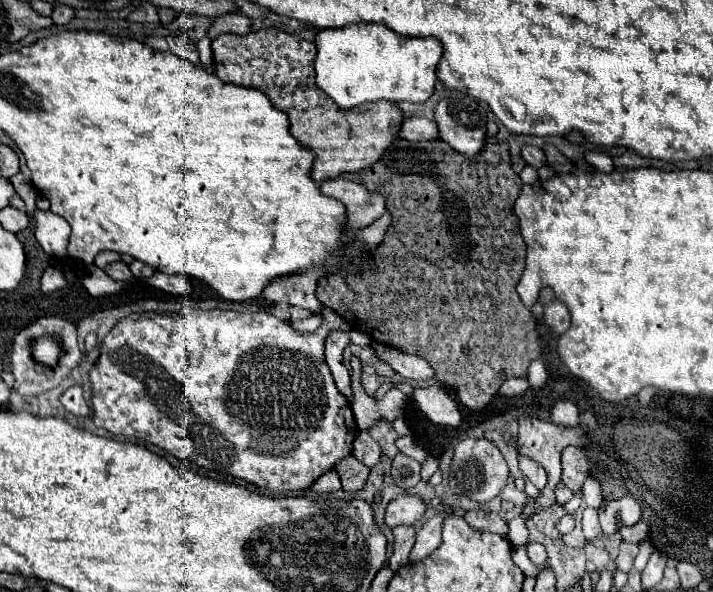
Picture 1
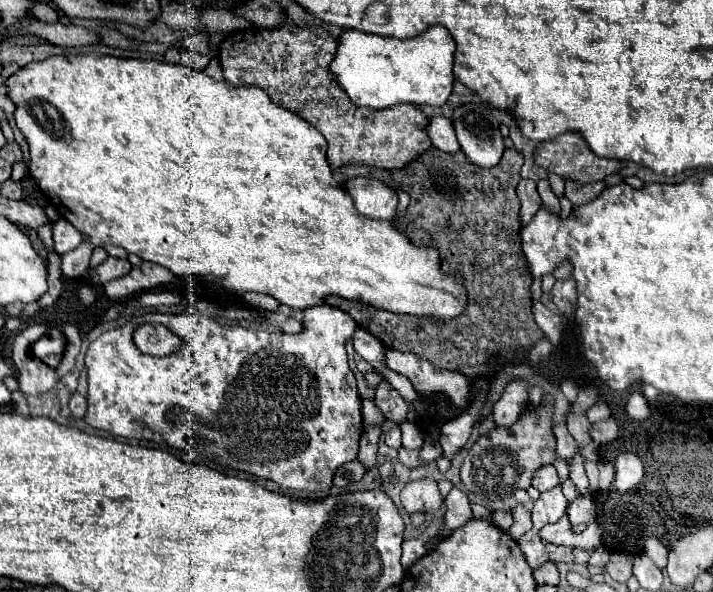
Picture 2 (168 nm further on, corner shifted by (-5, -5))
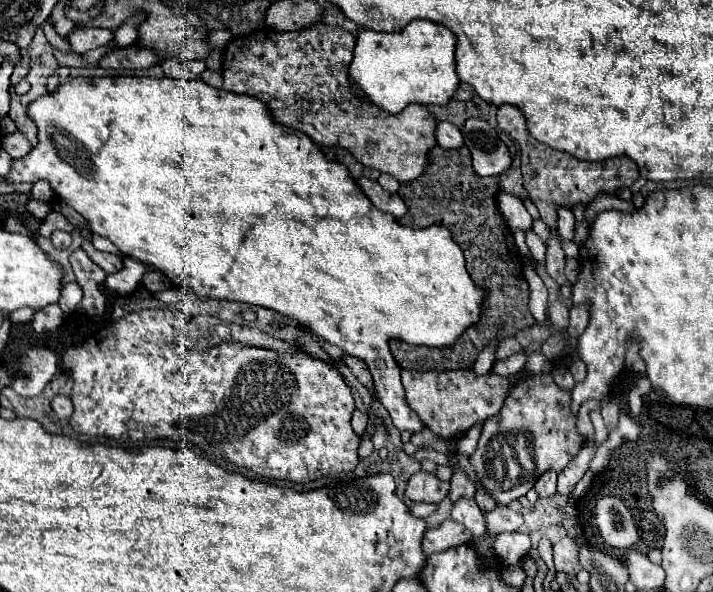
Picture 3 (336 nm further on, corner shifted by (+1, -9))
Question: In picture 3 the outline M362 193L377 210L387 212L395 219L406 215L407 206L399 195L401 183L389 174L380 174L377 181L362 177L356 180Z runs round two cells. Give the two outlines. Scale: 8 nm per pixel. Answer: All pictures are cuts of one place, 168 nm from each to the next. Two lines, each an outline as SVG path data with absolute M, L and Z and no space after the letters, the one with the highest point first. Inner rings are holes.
M380 174L377 182L382 186L382 189L387 190L387 192L391 192L391 194L399 193L401 183L398 183L398 180L394 179L393 176Z
M362 177L356 182L362 193L365 194L377 210L387 212L394 216L395 219L400 219L406 215L407 206L399 193L391 194L391 192L382 189L382 186L377 181L369 178Z

